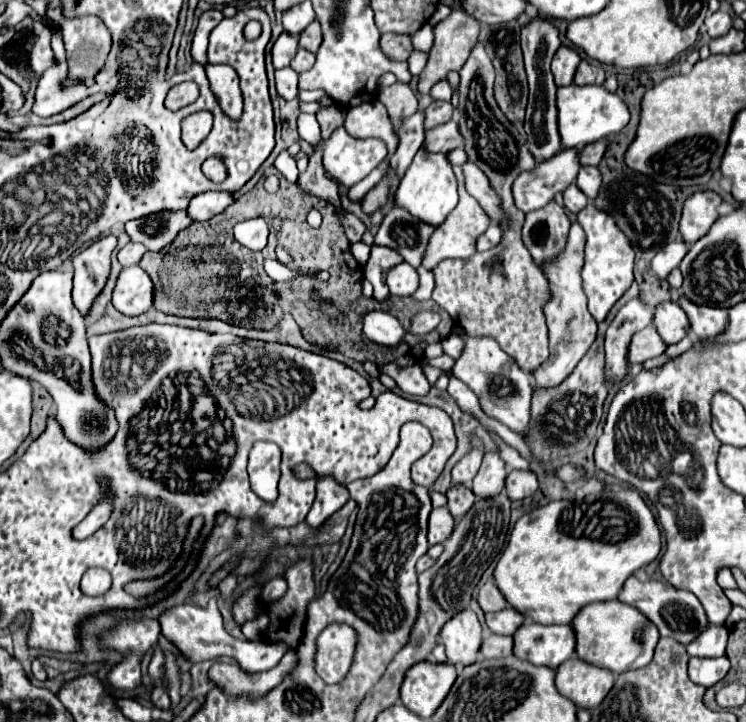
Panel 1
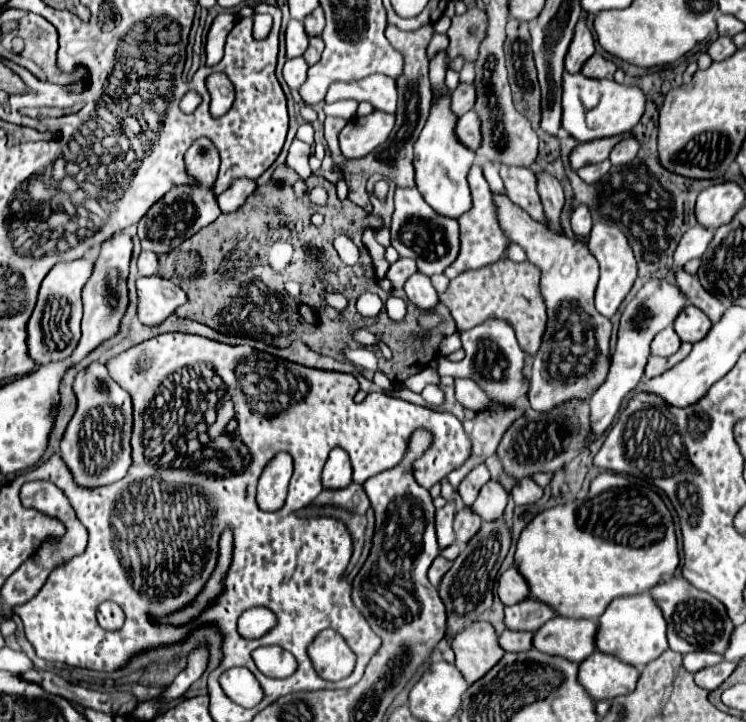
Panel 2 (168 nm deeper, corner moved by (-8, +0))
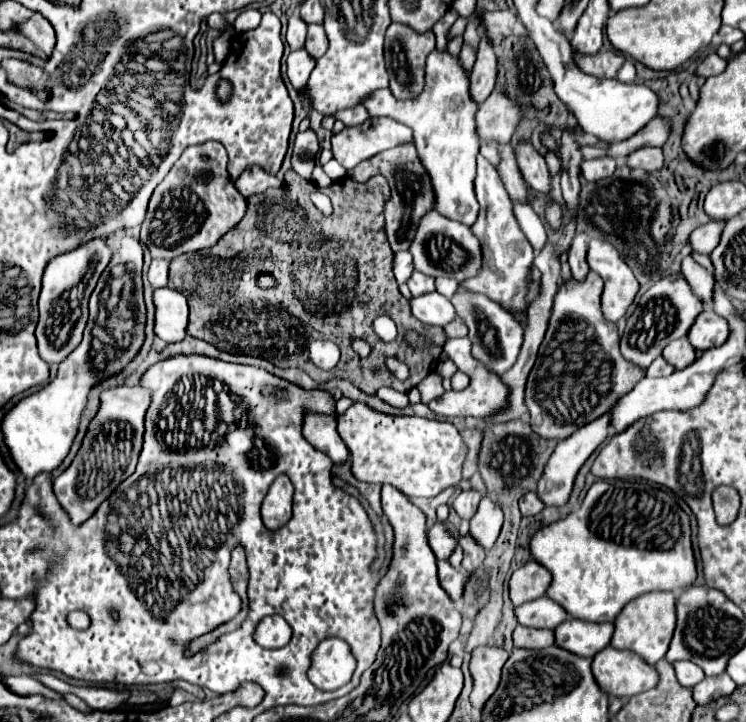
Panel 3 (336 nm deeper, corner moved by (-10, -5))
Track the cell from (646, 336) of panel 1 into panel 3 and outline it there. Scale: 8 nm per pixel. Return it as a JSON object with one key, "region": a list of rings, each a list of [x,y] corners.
{"region":[[[676,339],[676,341],[672,341],[670,345],[666,345],[666,349],[664,349],[664,359],[678,371],[682,371],[682,369],[686,369],[690,363],[692,363],[692,359],[696,357],[696,351],[694,351],[694,347],[690,345],[690,341],[688,339]]]}

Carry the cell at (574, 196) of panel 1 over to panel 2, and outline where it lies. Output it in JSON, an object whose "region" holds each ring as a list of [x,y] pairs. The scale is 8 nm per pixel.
{"region":[[[584,204],[574,206],[572,216],[570,216],[570,224],[572,224],[572,230],[578,238],[586,238],[592,228],[592,216],[590,216],[588,206],[584,206]]]}

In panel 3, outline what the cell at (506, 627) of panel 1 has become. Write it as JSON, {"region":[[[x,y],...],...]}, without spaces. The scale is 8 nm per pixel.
{"region":[[[540,597],[536,601],[528,601],[520,607],[516,607],[516,619],[524,627],[536,627],[536,629],[554,629],[562,621],[568,619],[568,613],[558,603],[552,603],[550,597]]]}

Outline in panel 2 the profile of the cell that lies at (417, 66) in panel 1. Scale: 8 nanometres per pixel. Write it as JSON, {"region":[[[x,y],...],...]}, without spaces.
{"region":[[[434,34],[432,42],[428,44],[428,60],[436,56],[436,50],[446,50],[448,48],[448,38],[446,34]]]}

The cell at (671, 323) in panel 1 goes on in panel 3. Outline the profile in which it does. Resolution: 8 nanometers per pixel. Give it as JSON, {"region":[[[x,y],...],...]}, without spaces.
{"region":[[[706,307],[698,319],[694,321],[688,339],[692,343],[692,347],[706,351],[712,347],[722,345],[726,339],[730,337],[730,325],[726,323],[726,319],[722,319],[720,315],[716,315],[710,307]]]}

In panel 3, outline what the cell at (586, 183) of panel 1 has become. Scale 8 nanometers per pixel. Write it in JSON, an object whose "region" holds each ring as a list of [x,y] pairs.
{"region":[[[610,155],[582,161],[582,175],[586,181],[600,181],[604,177],[610,177],[614,169],[616,169],[616,159]]]}

